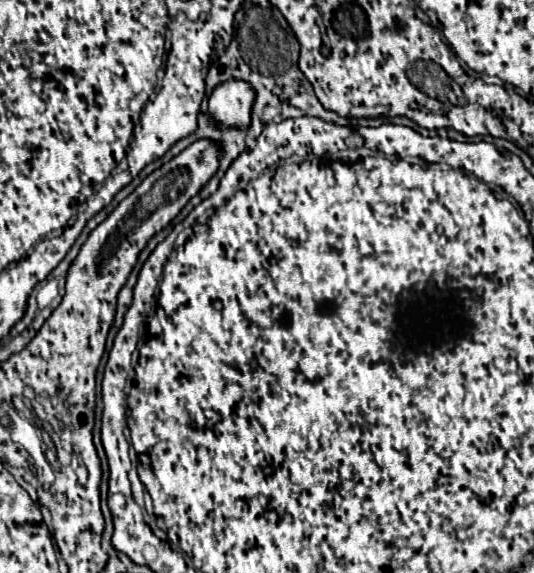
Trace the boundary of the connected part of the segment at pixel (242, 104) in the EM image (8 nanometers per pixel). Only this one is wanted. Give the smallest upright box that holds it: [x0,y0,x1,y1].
[209,80,255,128]

